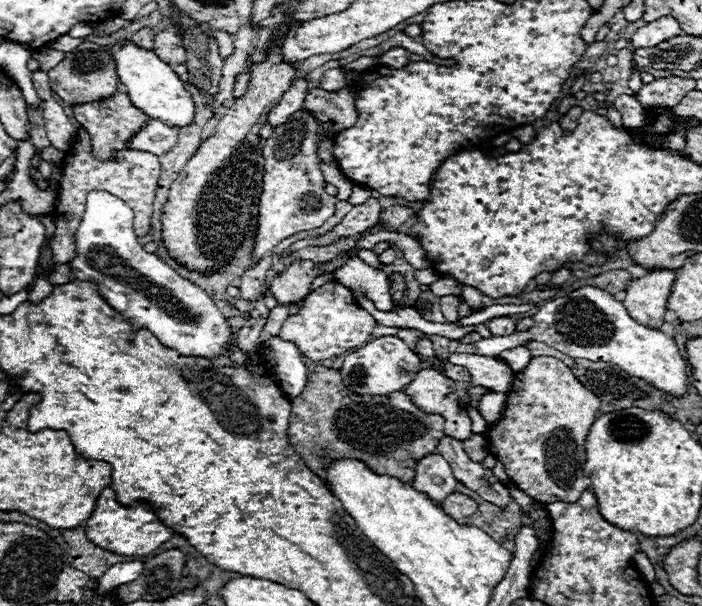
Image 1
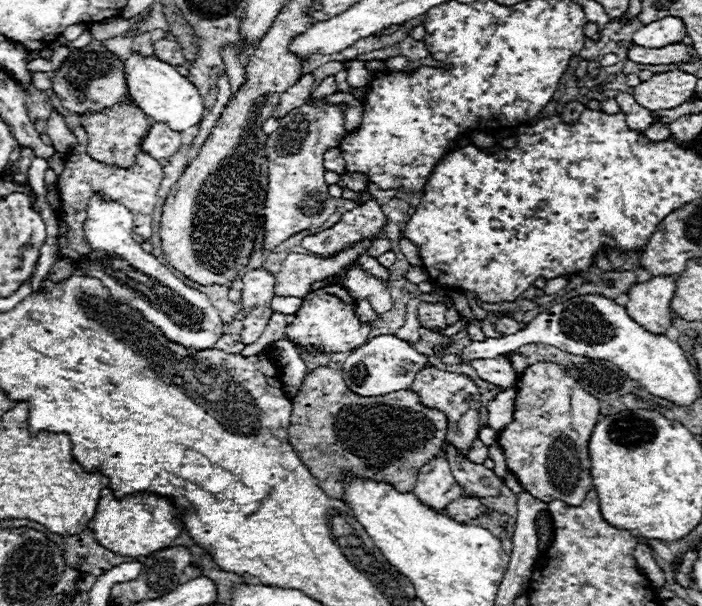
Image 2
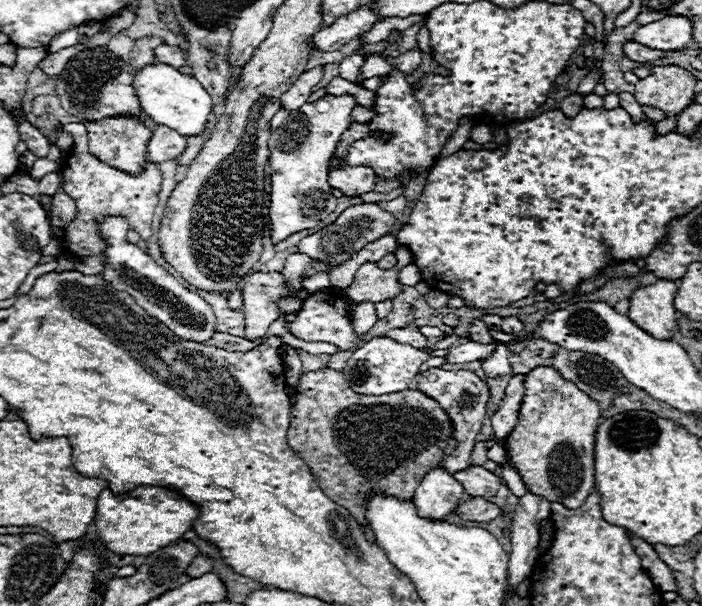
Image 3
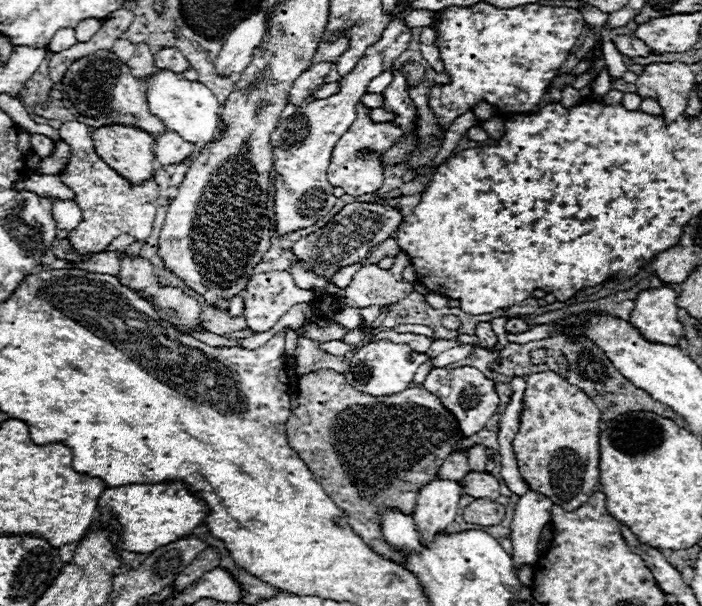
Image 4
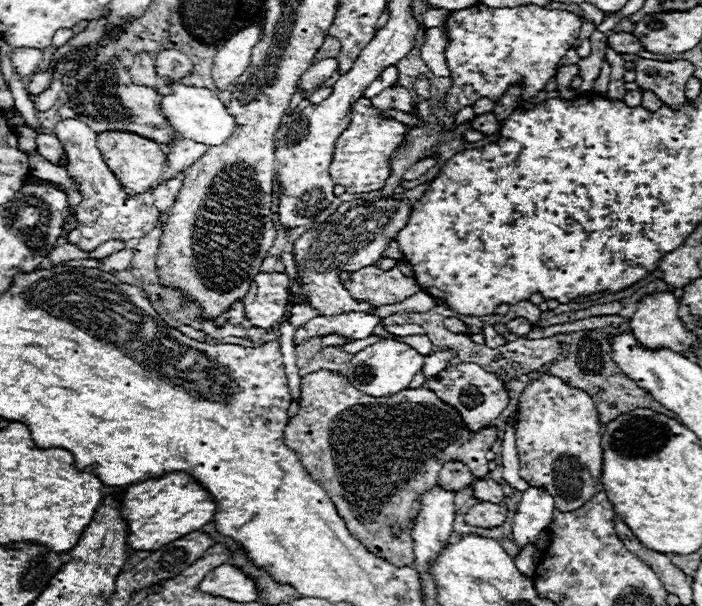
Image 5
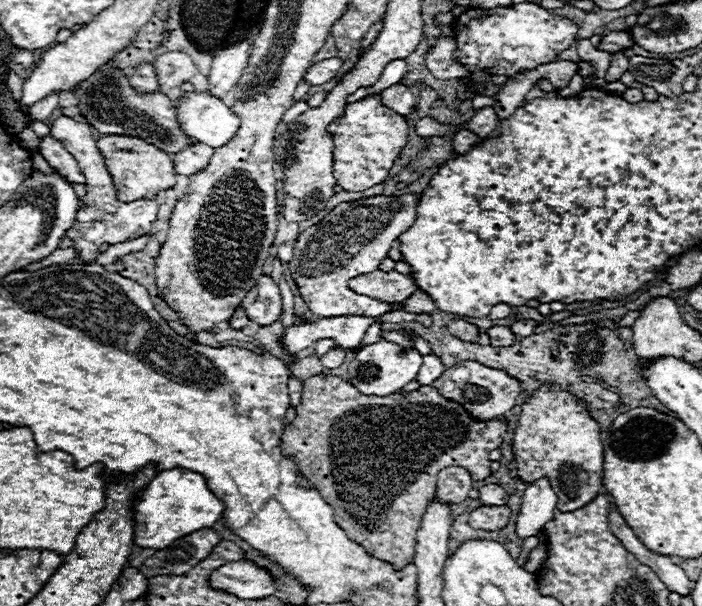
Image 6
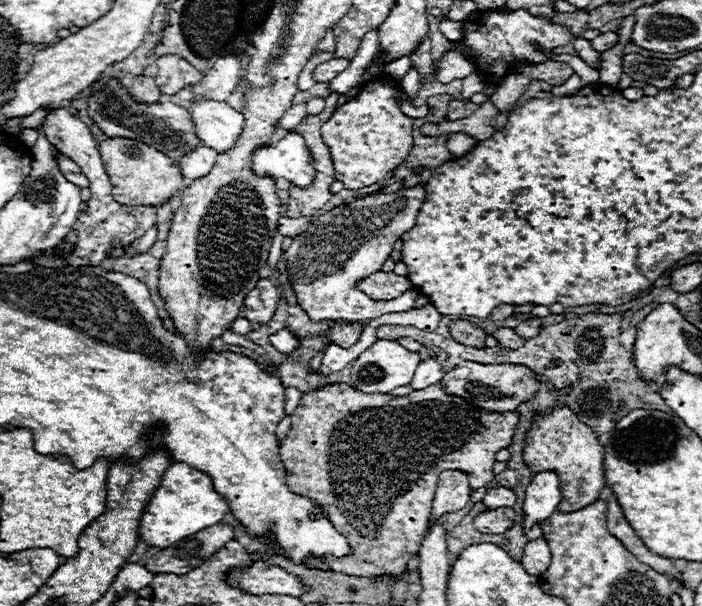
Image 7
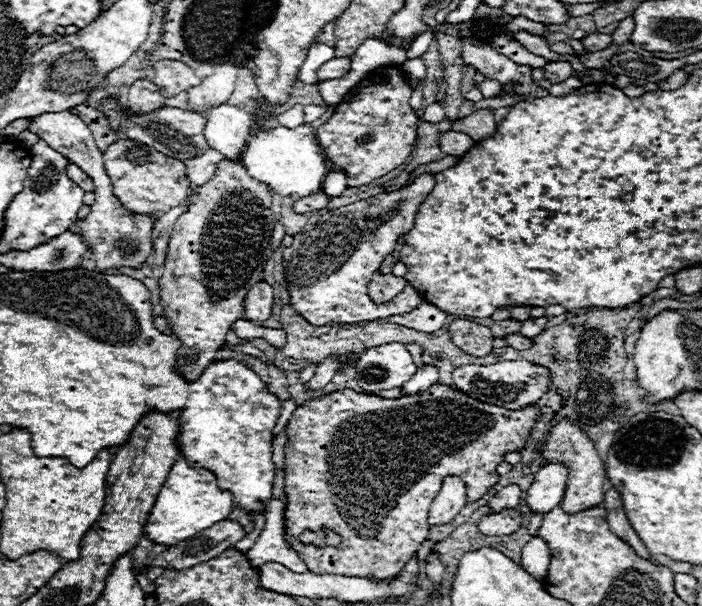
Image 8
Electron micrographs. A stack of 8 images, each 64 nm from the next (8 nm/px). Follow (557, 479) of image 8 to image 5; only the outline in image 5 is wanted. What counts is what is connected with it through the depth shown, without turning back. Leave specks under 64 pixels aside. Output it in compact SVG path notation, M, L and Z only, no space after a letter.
M528 488L522 494L518 510L512 520L512 540L518 550L536 544L538 534L552 522L554 498L544 488Z

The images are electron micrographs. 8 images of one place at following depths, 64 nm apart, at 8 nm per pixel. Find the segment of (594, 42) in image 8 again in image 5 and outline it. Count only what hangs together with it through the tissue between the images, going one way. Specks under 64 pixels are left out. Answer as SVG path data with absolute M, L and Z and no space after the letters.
M622 32L622 34L612 34L606 40L616 52L620 54L638 54L640 50L644 50L644 46L640 44L640 40L636 40L636 36Z

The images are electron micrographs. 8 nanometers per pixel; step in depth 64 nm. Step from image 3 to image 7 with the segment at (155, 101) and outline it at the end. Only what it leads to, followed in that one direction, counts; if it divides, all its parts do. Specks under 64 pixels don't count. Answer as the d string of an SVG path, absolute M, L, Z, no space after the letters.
M216 100L190 102L190 116L196 136L216 152L232 148L244 126L244 116L238 110Z

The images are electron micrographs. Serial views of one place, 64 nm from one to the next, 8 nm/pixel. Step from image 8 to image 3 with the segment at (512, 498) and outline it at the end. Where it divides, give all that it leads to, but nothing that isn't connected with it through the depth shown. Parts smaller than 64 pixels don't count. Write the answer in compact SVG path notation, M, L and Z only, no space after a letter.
M468 466L460 472L454 474L454 478L464 486L464 492L470 496L480 496L480 498L490 498L498 492L500 478L482 466Z

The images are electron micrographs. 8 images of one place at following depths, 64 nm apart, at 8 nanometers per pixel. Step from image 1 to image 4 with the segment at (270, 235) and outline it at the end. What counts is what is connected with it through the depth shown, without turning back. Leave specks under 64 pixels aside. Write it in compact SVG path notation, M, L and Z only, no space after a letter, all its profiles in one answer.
M394 20L382 34L382 38L364 52L364 58L356 64L356 68L340 80L342 88L338 94L314 100L312 104L298 108L294 116L286 118L278 124L278 128L270 136L272 152L274 152L274 220L276 234L286 236L300 228L314 226L322 220L336 204L336 196L332 194L334 186L326 180L326 170L332 158L332 150L340 136L350 128L352 120L356 120L356 104L360 96L366 92L366 86L378 74L392 70L394 60L406 50L410 42L410 28L402 24L402 20Z

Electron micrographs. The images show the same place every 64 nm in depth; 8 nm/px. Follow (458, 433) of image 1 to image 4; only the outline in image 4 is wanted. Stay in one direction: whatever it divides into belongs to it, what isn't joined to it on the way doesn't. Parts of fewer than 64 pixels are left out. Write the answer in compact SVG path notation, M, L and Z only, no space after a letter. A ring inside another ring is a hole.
M464 366L464 368L432 368L426 376L426 380L422 382L422 388L428 390L430 394L434 394L444 408L448 408L454 418L458 420L460 426L460 434L464 438L474 436L476 432L480 432L486 426L486 420L496 414L498 408L498 394L494 390L494 382L488 380L486 376L482 376L480 370ZM452 452L444 464L440 466L438 470L438 476L444 476L448 480L456 480L460 482L462 476L466 476L470 472L470 466L468 466L468 458L466 458L466 452Z

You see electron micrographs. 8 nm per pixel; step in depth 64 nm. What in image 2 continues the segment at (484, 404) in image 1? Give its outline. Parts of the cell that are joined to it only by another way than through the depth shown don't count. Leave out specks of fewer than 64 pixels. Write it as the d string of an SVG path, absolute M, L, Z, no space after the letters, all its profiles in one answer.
M516 387L501 391L494 400L490 400L486 404L488 410L488 426L492 430L500 430L504 428L510 420L512 420L512 410L516 399Z

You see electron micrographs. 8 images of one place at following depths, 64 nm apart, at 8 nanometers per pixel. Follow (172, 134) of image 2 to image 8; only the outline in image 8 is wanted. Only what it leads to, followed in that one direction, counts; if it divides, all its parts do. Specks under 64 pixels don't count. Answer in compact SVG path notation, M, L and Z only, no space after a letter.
M212 148L208 152L196 156L196 158L186 160L184 164L186 164L186 174L188 174L190 182L196 184L196 186L208 182L214 176L216 166L218 166L220 160L224 160L224 156L220 152L216 152L216 150L212 150Z

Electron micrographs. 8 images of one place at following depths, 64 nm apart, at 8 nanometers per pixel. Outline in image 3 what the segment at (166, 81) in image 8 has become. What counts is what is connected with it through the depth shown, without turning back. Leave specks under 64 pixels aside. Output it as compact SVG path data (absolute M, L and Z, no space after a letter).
M158 44L156 50L156 60L162 62L162 64L172 64L174 68L182 68L186 66L186 58L184 58L184 52L182 48L178 46L168 46L168 44Z

